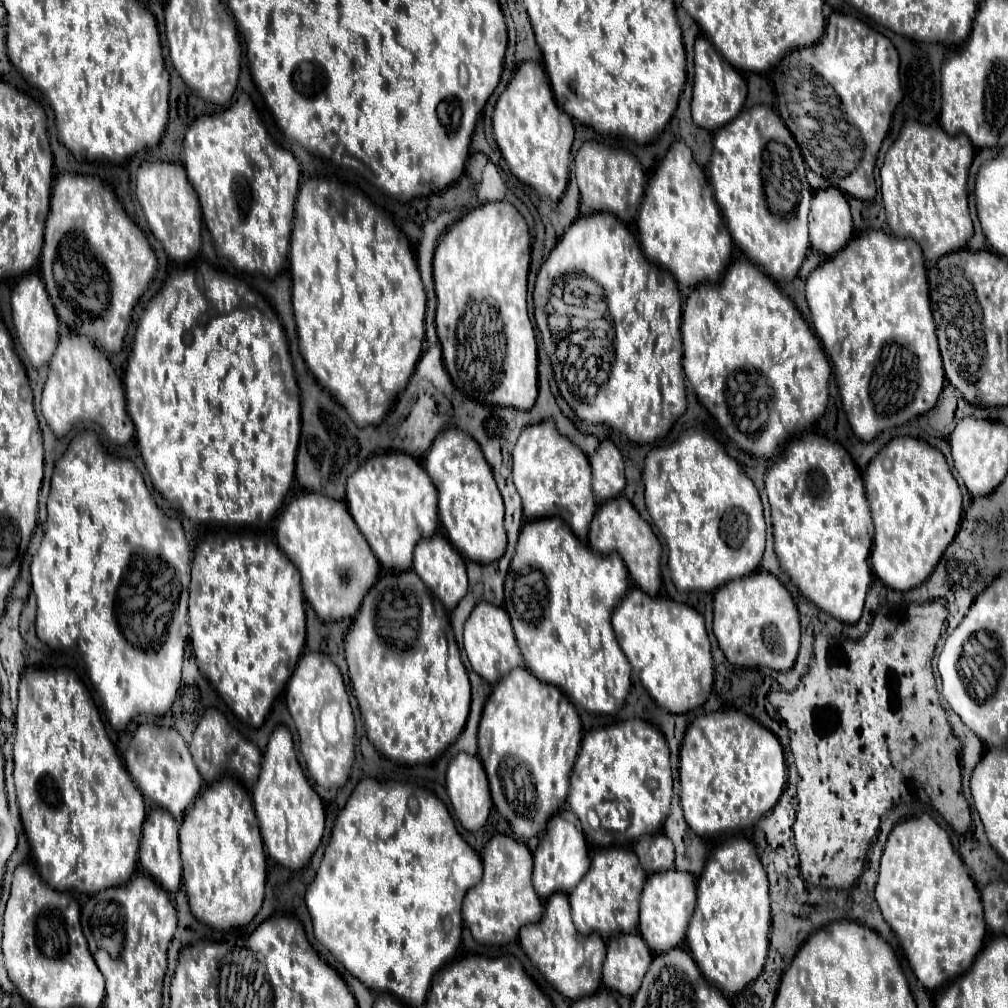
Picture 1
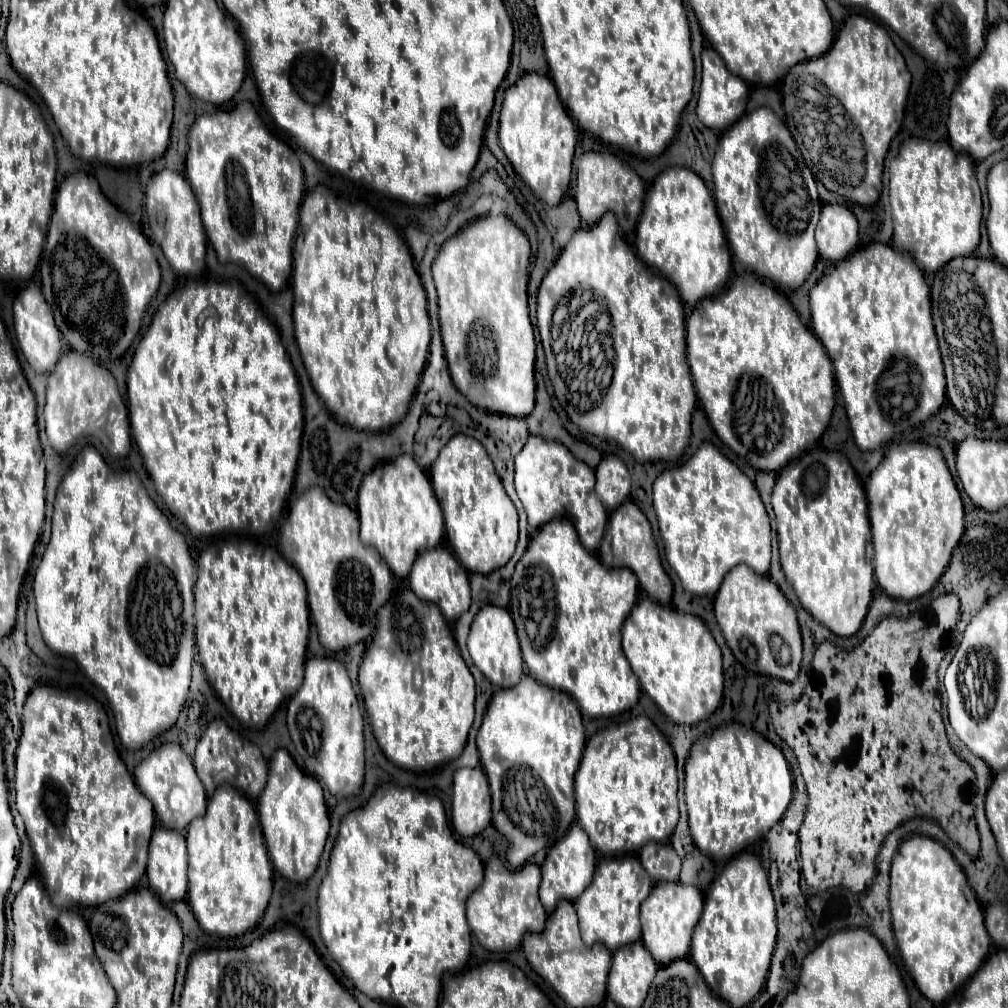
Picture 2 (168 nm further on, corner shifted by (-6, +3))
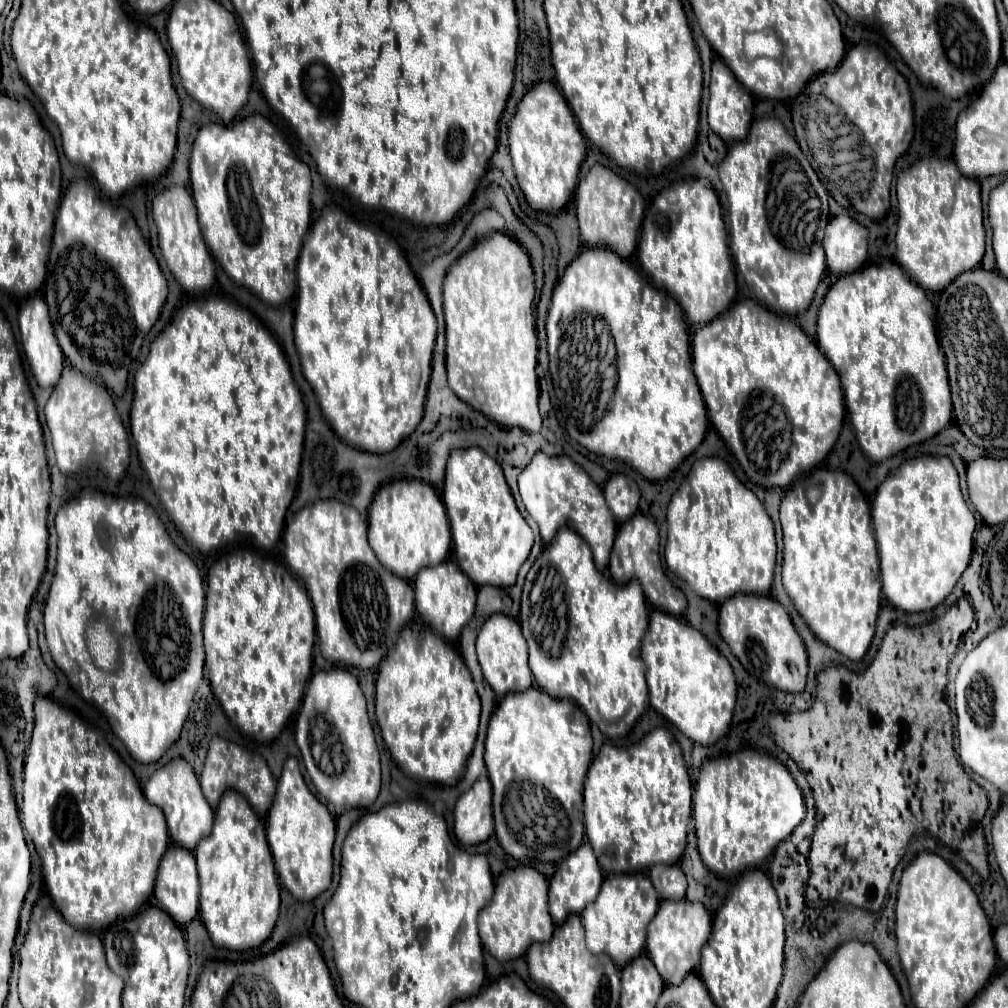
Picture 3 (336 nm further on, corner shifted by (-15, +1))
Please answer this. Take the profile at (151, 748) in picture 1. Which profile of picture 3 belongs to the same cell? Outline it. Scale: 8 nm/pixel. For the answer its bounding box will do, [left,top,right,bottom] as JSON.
[144,760,214,852]

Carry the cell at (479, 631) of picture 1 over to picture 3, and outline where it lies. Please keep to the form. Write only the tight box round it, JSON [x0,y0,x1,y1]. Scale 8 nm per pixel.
[476,614,532,696]

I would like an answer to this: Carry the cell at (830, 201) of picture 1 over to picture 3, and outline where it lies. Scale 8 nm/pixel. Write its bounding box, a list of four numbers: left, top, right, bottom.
[824,216,868,272]

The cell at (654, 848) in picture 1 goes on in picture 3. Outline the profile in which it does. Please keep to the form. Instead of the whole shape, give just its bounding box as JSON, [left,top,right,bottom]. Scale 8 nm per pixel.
[650,864,686,900]

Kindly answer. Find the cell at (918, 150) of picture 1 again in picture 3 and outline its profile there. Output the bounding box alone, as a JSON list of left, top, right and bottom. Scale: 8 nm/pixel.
[896,158,984,292]

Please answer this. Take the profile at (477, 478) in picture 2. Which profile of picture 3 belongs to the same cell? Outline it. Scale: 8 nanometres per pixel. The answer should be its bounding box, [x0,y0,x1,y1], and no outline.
[444,448,534,588]

